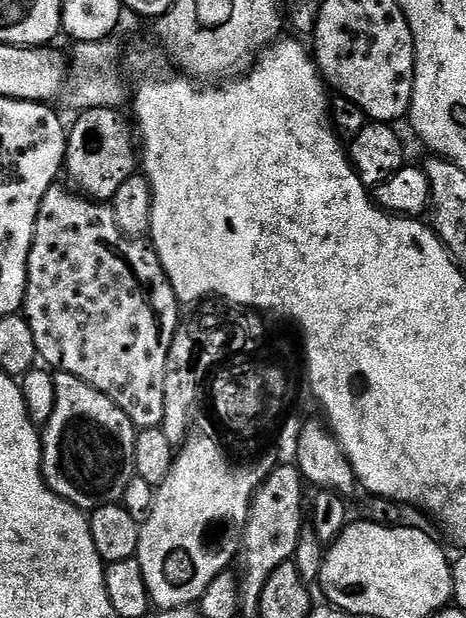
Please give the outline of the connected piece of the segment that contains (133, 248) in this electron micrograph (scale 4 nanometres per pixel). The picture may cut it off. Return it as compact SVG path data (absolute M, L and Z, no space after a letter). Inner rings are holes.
M60 183L52 184L47 190L47 194L43 194L43 198L39 202L35 234L27 262L29 281L25 287L23 315L25 321L31 326L31 334L35 334L37 355L50 369L75 374L75 378L87 382L87 386L91 386L107 398L111 398L111 402L115 402L115 406L119 406L119 410L123 410L123 414L127 414L127 418L131 418L131 422L138 430L159 428L164 418L164 372L167 370L167 356L173 345L173 336L179 327L175 290L159 262L157 253L144 239L125 236L121 233L115 222L113 209L108 203L90 200L88 196L82 196L68 187L66 187L67 189L61 187Z

